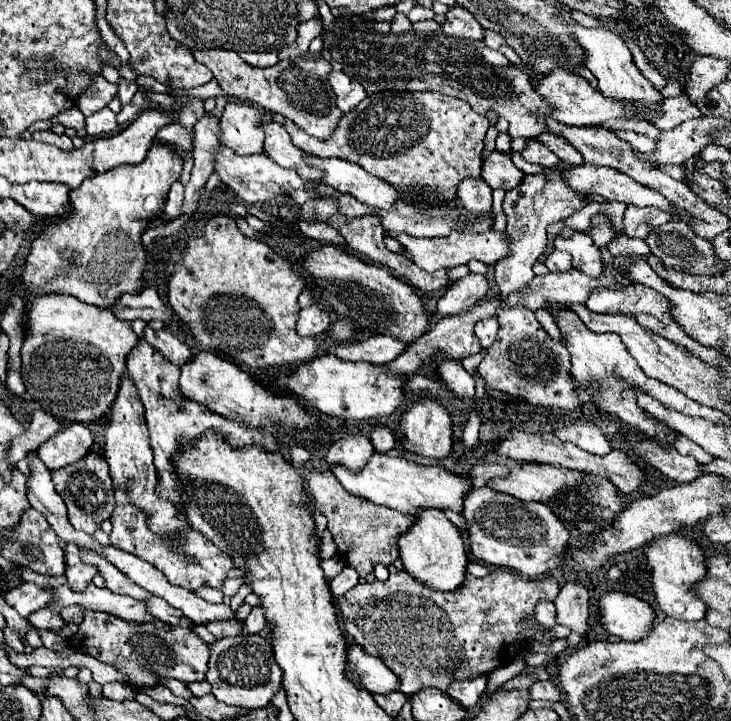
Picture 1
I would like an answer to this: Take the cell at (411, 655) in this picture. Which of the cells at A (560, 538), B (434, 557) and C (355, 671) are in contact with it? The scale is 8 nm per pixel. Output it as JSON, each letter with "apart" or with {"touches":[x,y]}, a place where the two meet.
{"A":{"touches":[522,574]},"B":{"touches":[434,588]},"C":{"touches":[382,661]}}

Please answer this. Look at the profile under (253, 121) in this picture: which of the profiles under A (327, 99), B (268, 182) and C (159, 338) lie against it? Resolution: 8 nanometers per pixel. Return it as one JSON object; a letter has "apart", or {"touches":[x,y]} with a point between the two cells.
{"A":{"touches":[257,106]},"B":{"touches":[238,154]},"C":"apart"}

